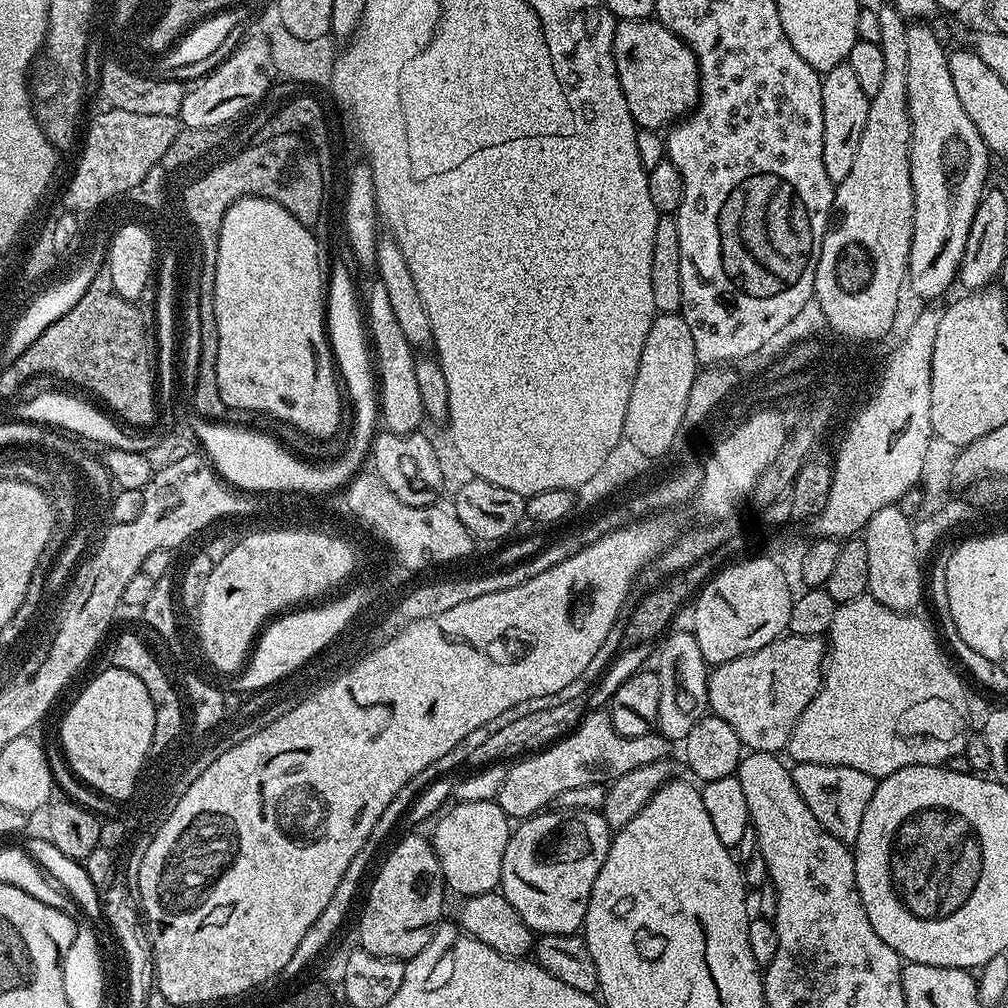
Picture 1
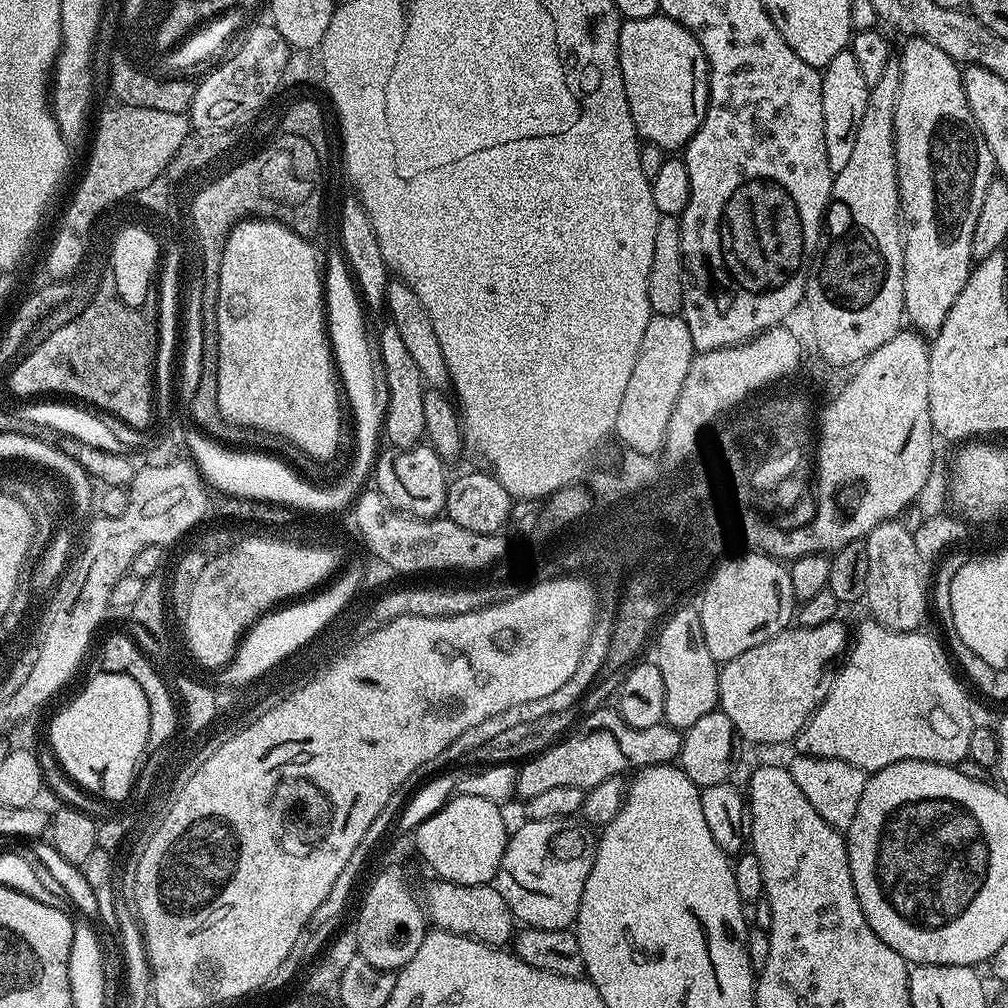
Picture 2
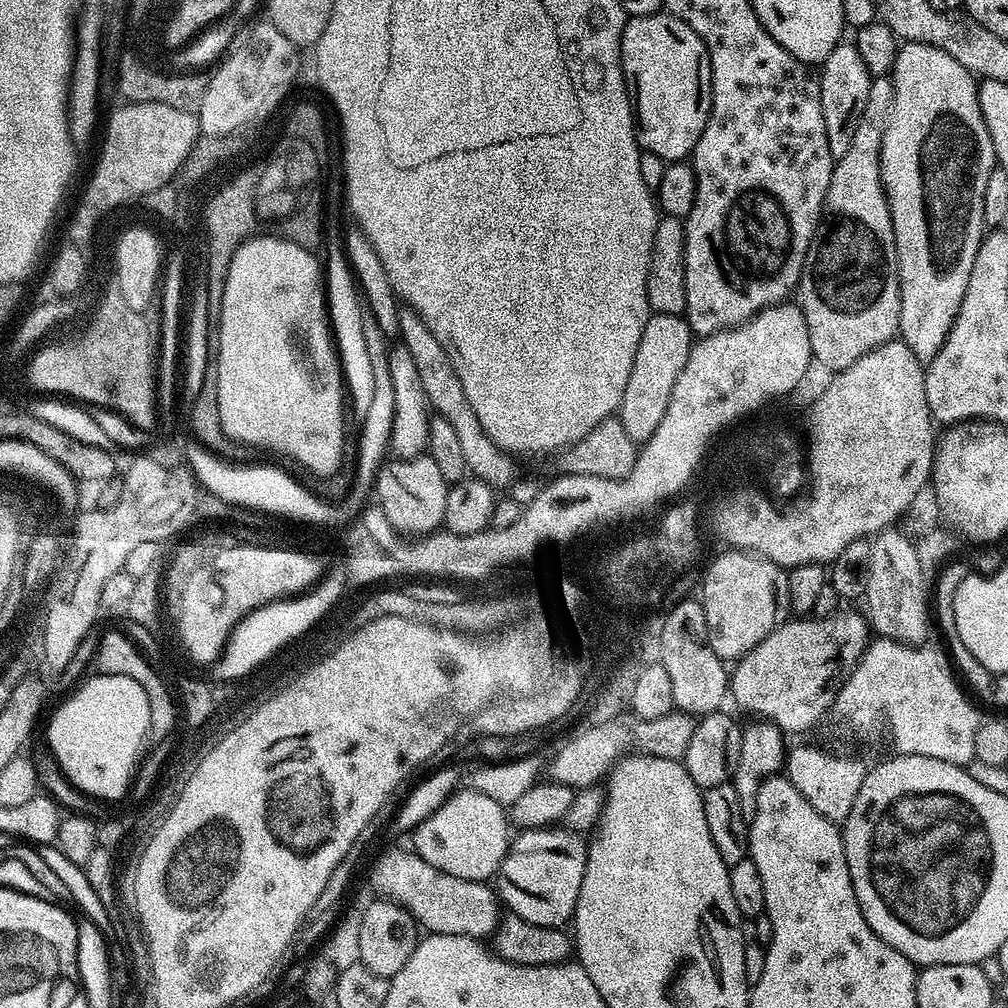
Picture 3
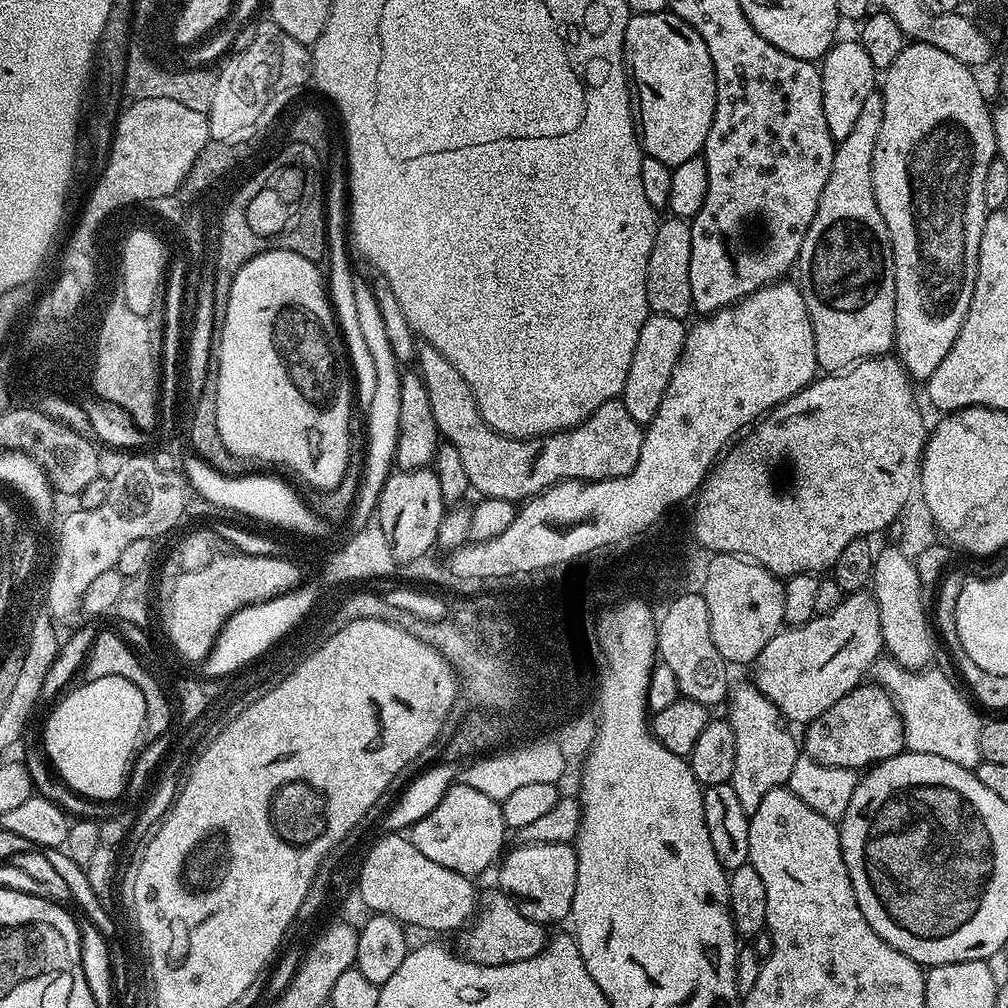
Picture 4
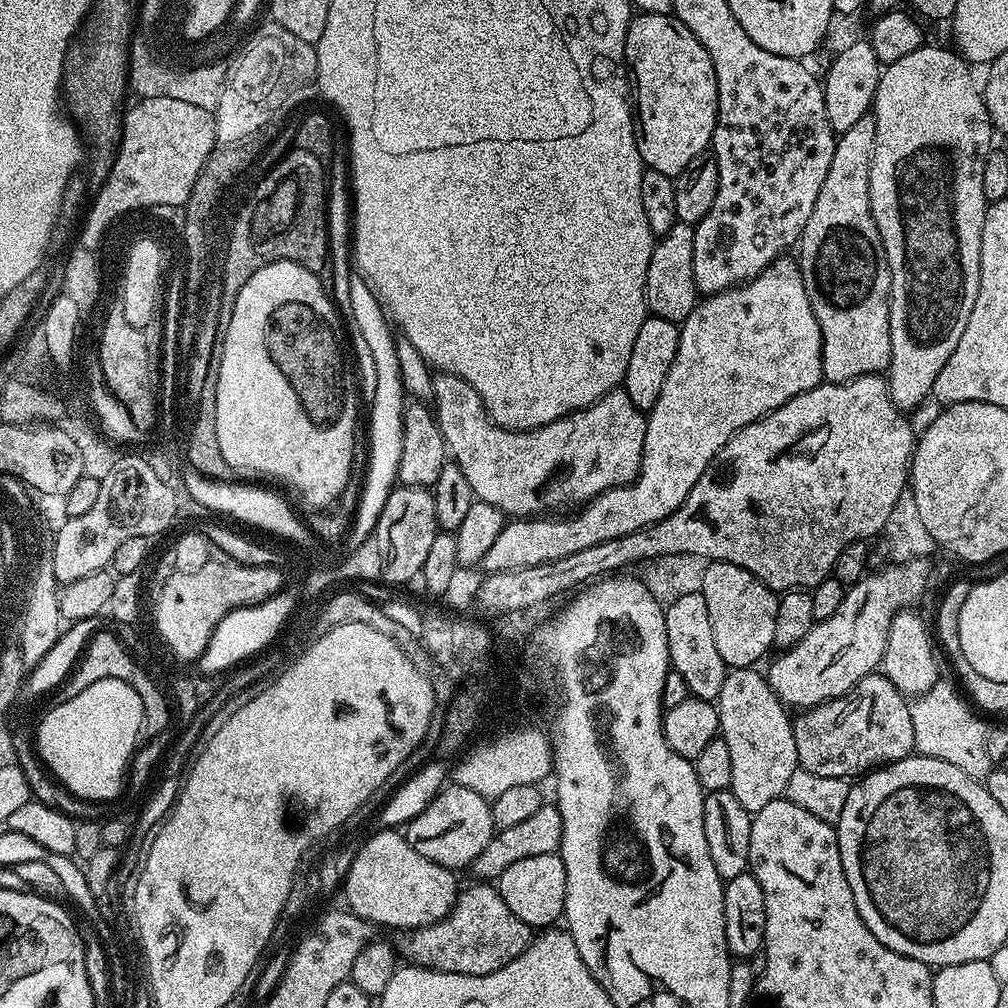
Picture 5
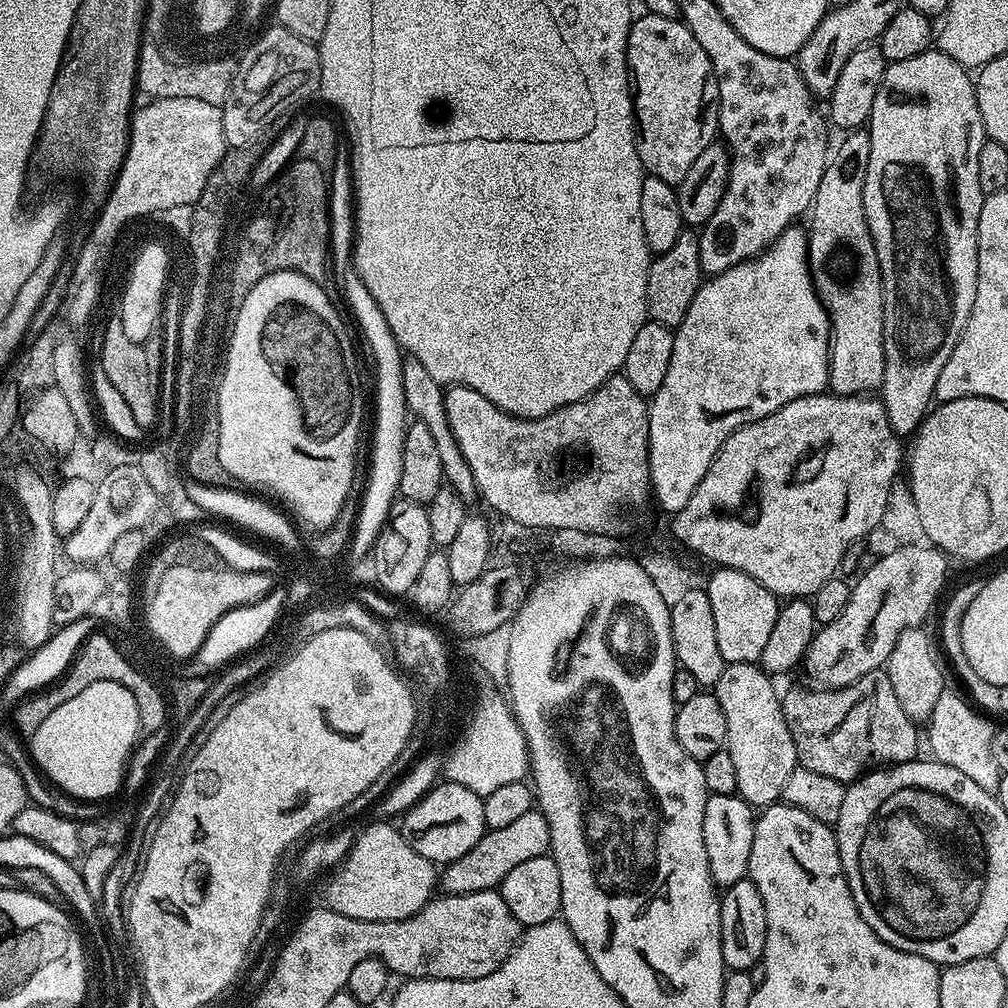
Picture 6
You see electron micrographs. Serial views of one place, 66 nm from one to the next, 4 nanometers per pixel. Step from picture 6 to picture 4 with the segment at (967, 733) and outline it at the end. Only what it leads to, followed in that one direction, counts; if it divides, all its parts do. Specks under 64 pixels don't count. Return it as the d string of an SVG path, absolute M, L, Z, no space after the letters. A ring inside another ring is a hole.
M881 658L874 665L874 680L896 701L900 719L904 722L904 742L911 751L938 754L938 758L947 758L950 762L958 762L958 766L975 770L982 759L982 716L975 712L977 709L971 703L968 705L964 701L965 693L960 693L952 685L951 678L934 667L928 666L921 671L912 671L903 668L891 658Z

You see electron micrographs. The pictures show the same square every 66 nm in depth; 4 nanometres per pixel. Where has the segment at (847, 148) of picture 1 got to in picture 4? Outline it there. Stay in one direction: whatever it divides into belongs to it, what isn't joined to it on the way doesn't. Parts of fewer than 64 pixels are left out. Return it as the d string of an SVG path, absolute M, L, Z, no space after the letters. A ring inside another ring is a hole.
M856 38L837 39L819 61L818 67L822 78L822 111L826 113L826 126L830 126L832 139L839 142L850 135L866 98L870 98L870 94L877 91L878 70Z

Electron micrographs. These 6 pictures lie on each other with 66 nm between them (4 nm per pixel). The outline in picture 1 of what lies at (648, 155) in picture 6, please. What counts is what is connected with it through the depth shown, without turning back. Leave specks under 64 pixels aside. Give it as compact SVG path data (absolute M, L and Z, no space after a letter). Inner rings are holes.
M655 18L620 20L614 30L612 53L622 94L626 94L626 106L630 106L630 114L634 118L637 129L667 129L696 107L700 100L700 67L696 56L680 38L670 30L666 30L666 26L662 26L659 20Z

